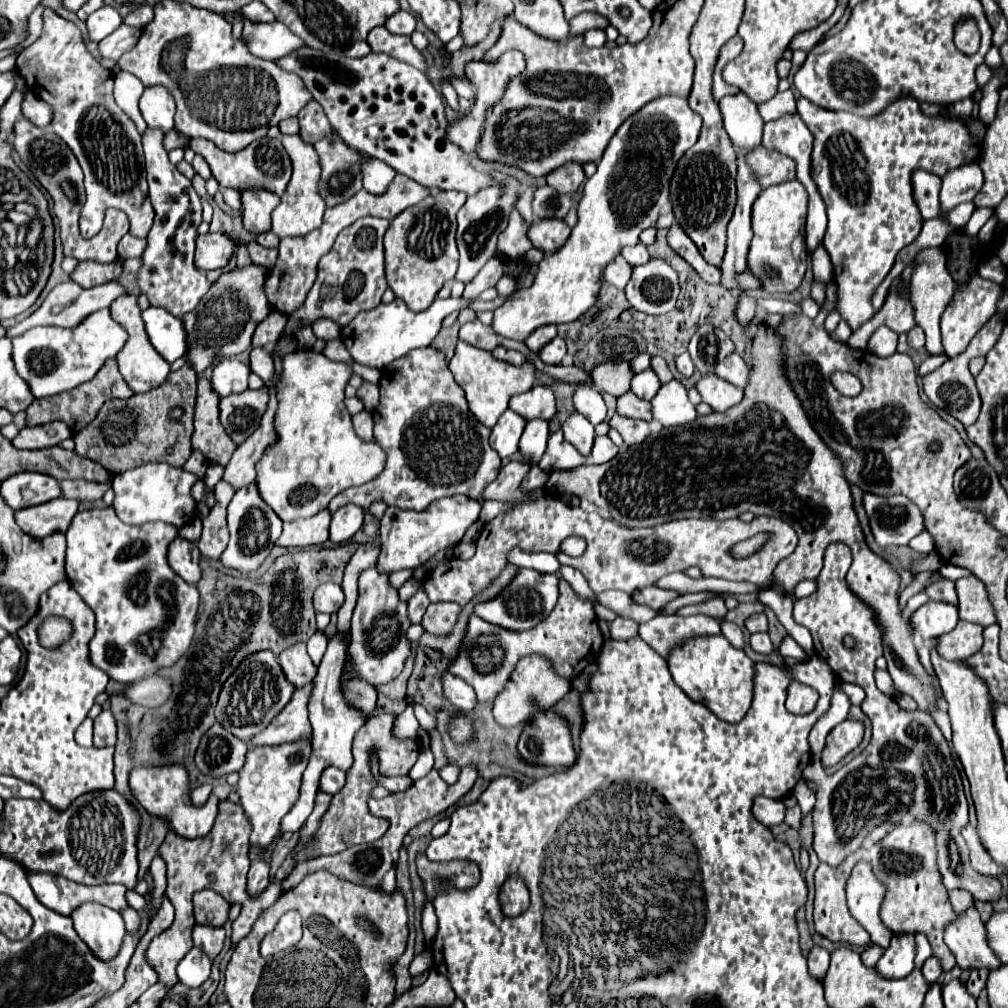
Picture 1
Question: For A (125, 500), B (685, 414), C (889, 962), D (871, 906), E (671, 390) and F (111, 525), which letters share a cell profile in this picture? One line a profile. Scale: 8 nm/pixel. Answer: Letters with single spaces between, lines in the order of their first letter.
A
B E
C
D
F

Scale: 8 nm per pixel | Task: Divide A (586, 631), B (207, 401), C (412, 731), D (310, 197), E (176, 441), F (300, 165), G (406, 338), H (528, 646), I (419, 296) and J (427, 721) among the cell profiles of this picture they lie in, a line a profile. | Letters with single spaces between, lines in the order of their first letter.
A H
B
C
D F
E
G
I
J

